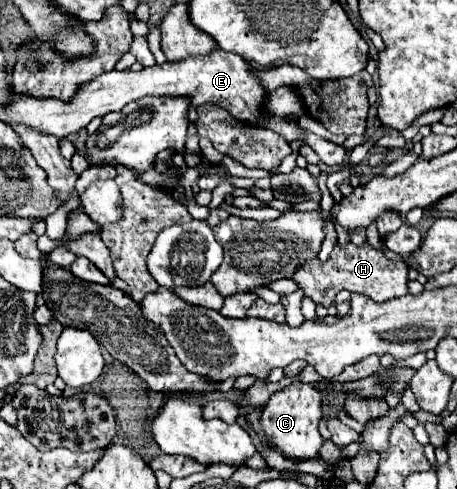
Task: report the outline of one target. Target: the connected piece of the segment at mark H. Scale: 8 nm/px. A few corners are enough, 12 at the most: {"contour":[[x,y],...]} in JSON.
{"contour":[[368,242],[318,256],[292,280],[330,308],[338,290],[374,302],[408,294],[408,264]]}

